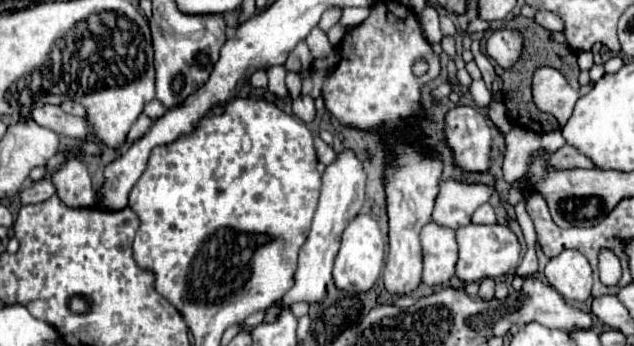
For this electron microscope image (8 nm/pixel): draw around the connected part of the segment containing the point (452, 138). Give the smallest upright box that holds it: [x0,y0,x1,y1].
[445,106,491,172]

